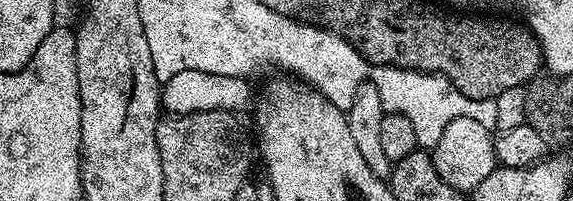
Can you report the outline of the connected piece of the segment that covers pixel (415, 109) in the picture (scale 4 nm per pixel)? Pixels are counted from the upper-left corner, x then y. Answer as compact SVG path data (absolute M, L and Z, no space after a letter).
M390 66L380 67L378 72L379 77L373 80L373 86L381 94L384 109L387 112L405 114L405 118L409 118L409 122L413 122L413 130L417 130L417 142L420 149L435 148L437 142L441 142L441 134L445 134L445 128L449 126L449 122L453 122L457 118L473 118L485 125L486 128L494 129L496 127L495 123L499 120L499 108L495 100L469 98L465 94L461 94L461 90L457 90L457 86L453 86L444 76L432 76L429 72L414 72L411 68L393 68Z

